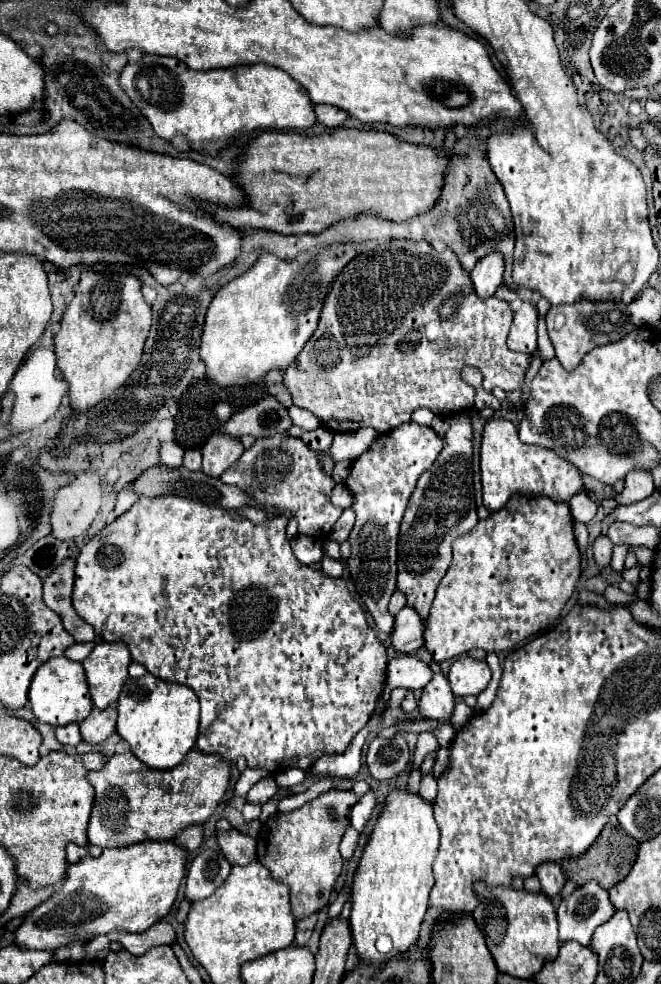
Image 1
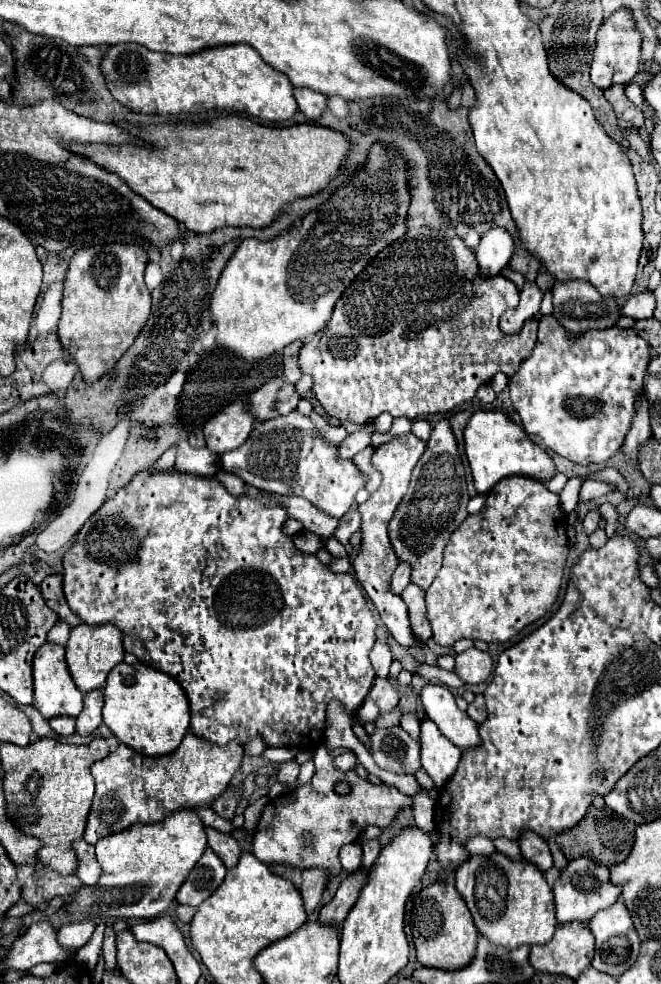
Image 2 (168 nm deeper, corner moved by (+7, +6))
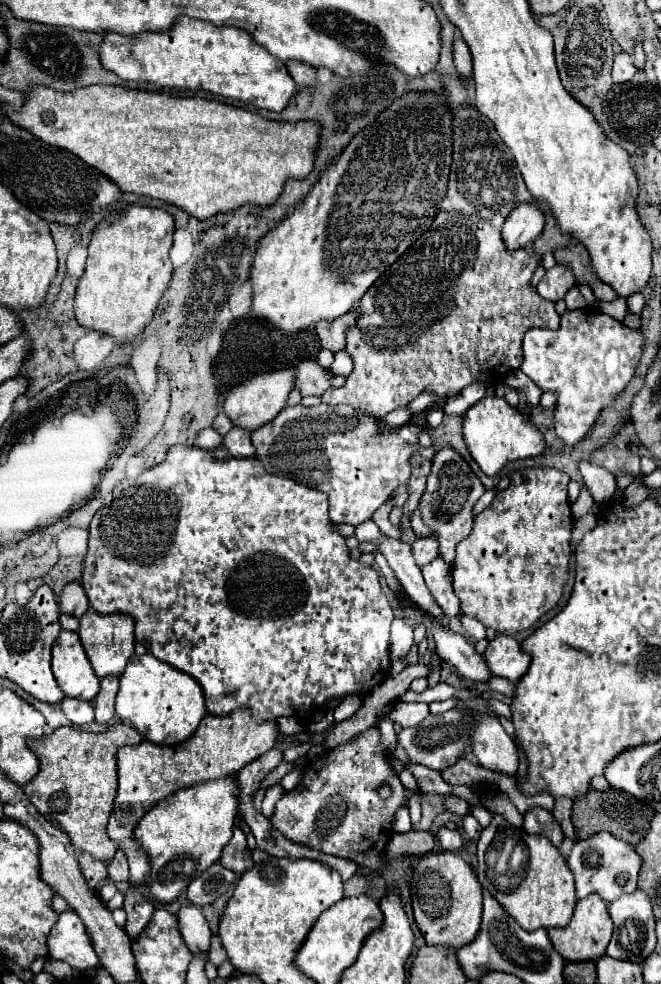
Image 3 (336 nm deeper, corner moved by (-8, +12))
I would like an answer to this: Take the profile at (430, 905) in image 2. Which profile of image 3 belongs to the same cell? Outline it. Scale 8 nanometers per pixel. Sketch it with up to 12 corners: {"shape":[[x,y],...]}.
{"shape":[[444,851],[412,873],[428,945],[460,949],[482,923],[482,885]]}

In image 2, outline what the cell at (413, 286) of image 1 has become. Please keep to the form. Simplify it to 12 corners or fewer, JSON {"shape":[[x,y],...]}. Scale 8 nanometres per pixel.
{"shape":[[409,225],[299,363],[329,417],[423,419],[529,357],[517,287]]}

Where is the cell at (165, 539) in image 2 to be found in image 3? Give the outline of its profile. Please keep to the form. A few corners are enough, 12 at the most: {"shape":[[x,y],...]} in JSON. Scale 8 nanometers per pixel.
{"shape":[[174,445],[80,583],[208,713],[306,725],[390,673],[328,499]]}

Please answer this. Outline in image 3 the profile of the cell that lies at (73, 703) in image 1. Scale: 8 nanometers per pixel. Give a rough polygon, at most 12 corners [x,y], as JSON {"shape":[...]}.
{"shape":[[60,631],[52,671],[66,697],[92,701],[100,679],[78,633]]}

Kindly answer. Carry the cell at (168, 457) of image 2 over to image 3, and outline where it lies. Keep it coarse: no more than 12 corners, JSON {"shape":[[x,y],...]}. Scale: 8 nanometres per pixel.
{"shape":[[212,427],[196,435],[198,449],[212,451],[222,443],[222,437]]}

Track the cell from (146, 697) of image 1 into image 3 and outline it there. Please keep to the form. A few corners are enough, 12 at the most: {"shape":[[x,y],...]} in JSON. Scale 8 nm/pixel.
{"shape":[[134,655],[116,713],[156,745],[180,745],[206,715],[196,679]]}

